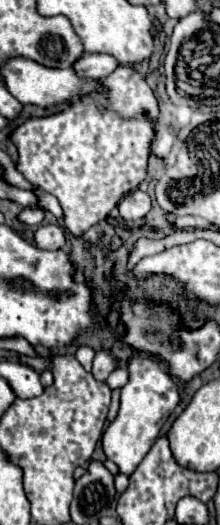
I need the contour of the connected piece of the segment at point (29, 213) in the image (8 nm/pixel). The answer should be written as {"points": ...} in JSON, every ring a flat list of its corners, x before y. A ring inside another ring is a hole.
{"points":[[24,208,18,216,18,220,24,220,24,222,42,222,42,218,44,218,42,208]]}

